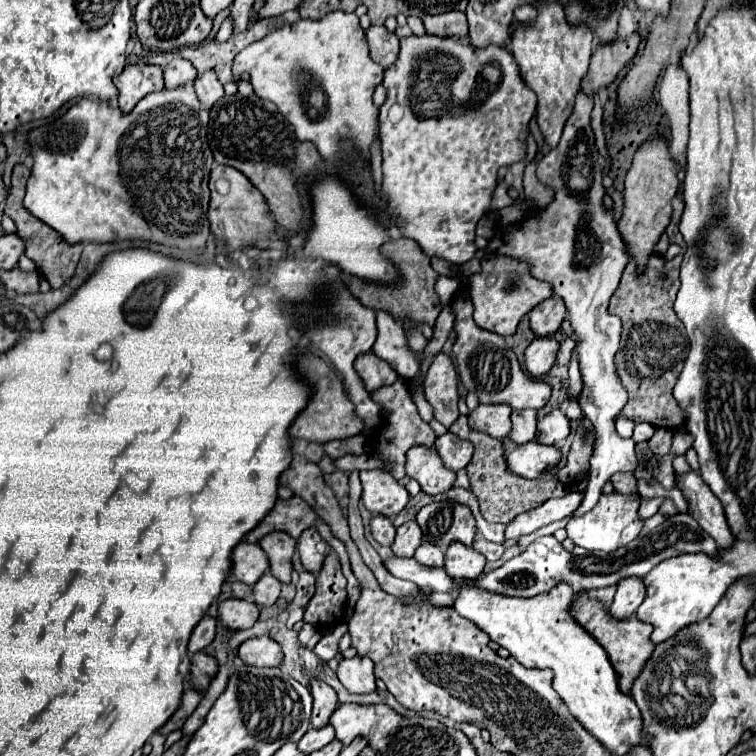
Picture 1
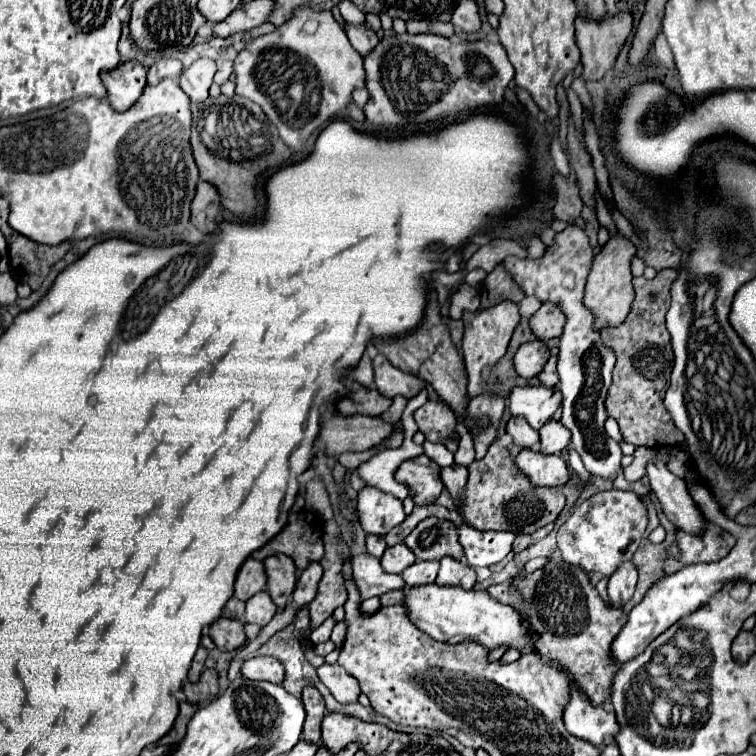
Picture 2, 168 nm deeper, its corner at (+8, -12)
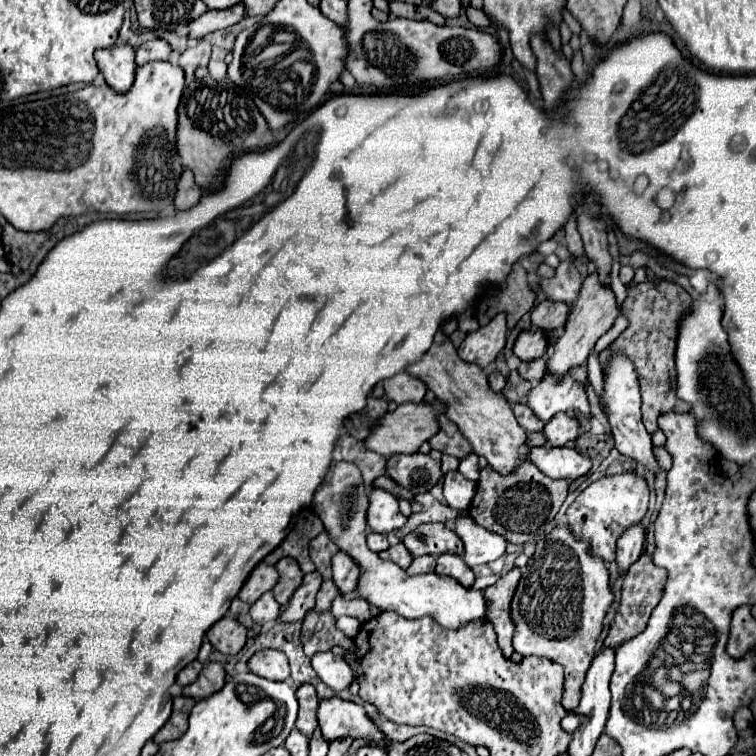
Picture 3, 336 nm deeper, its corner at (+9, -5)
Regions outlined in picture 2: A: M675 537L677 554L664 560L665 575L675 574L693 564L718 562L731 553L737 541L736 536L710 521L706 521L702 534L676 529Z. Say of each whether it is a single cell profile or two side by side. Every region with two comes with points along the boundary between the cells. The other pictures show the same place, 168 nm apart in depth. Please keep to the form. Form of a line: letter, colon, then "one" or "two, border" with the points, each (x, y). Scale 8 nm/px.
A: one

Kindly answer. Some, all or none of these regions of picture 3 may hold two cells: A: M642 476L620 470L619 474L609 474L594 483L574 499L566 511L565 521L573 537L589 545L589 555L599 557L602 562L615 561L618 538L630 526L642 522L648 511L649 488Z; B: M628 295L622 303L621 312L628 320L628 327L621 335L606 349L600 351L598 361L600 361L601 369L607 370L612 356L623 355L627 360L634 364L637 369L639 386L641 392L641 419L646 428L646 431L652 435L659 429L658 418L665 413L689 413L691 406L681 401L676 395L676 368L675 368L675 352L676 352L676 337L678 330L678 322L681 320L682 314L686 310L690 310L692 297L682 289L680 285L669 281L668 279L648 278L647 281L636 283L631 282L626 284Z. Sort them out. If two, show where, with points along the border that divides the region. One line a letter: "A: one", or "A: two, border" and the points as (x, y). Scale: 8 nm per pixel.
A: one
B: one

